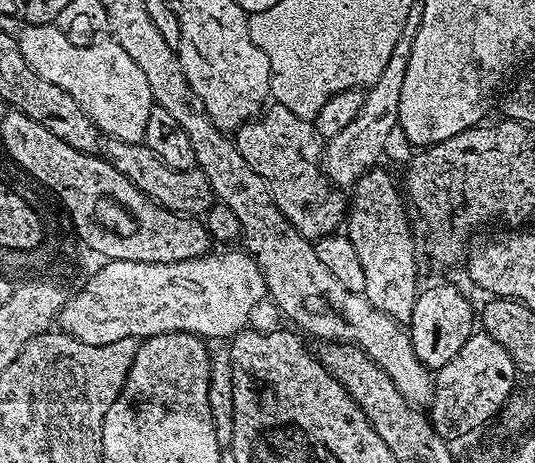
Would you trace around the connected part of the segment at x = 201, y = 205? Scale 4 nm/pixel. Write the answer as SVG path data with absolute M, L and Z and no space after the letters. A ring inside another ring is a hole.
M110 140L104 146L104 156L119 171L119 175L127 175L131 183L143 195L147 195L157 206L163 209L169 209L172 213L180 213L186 217L200 218L208 213L210 207L214 205L215 198L213 189L209 185L207 175L203 175L200 169L194 167L191 169L172 169L163 163L149 150L143 143L127 143L126 141Z

